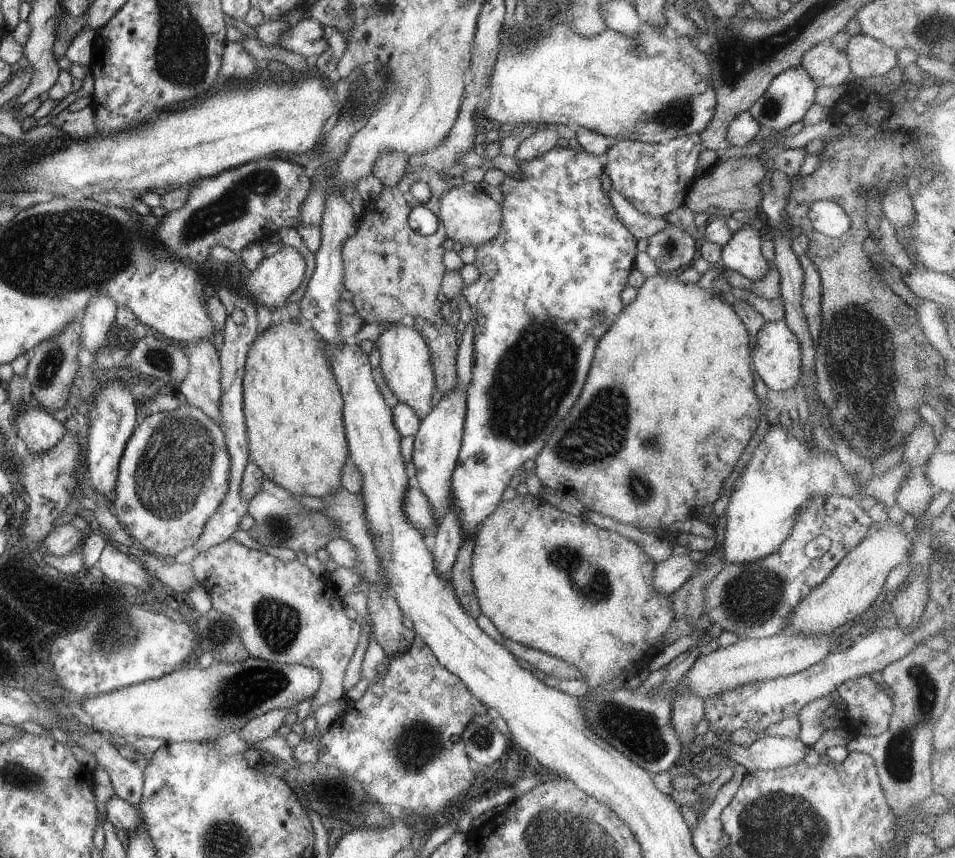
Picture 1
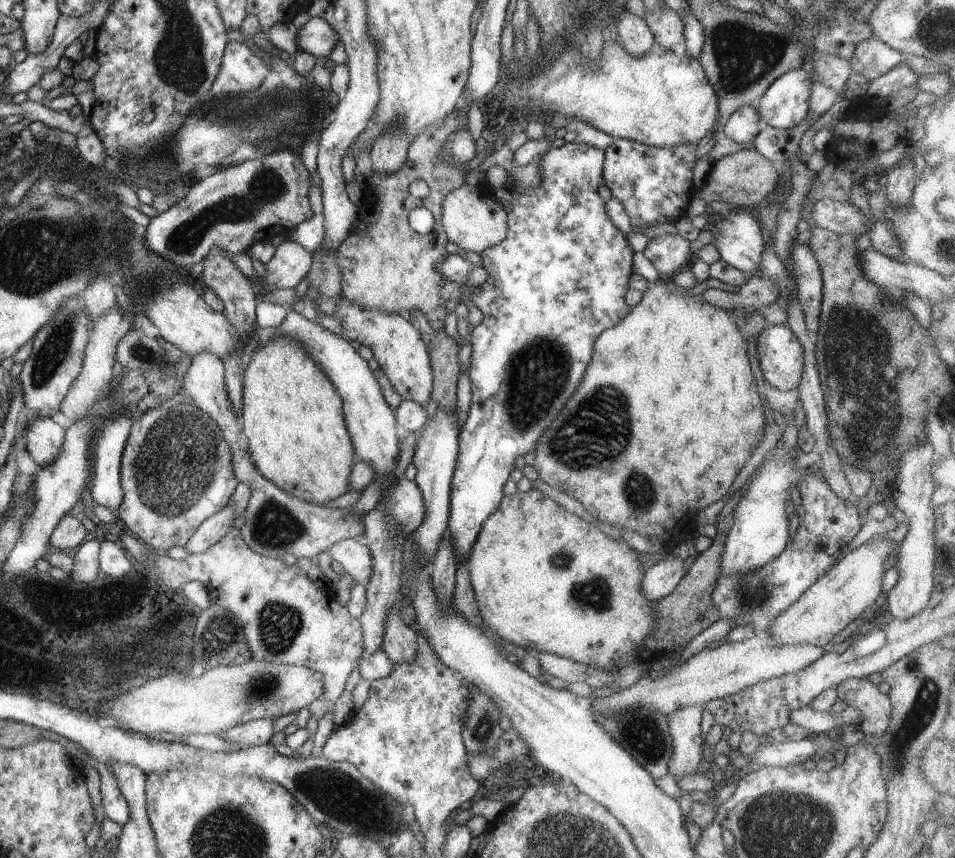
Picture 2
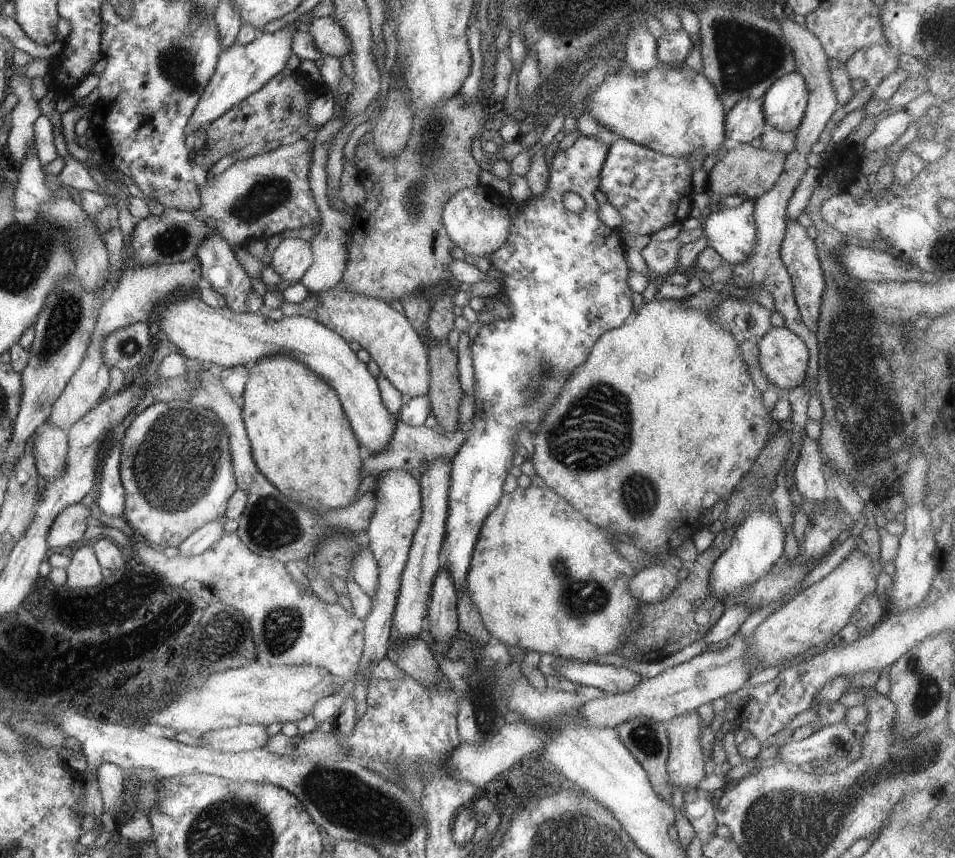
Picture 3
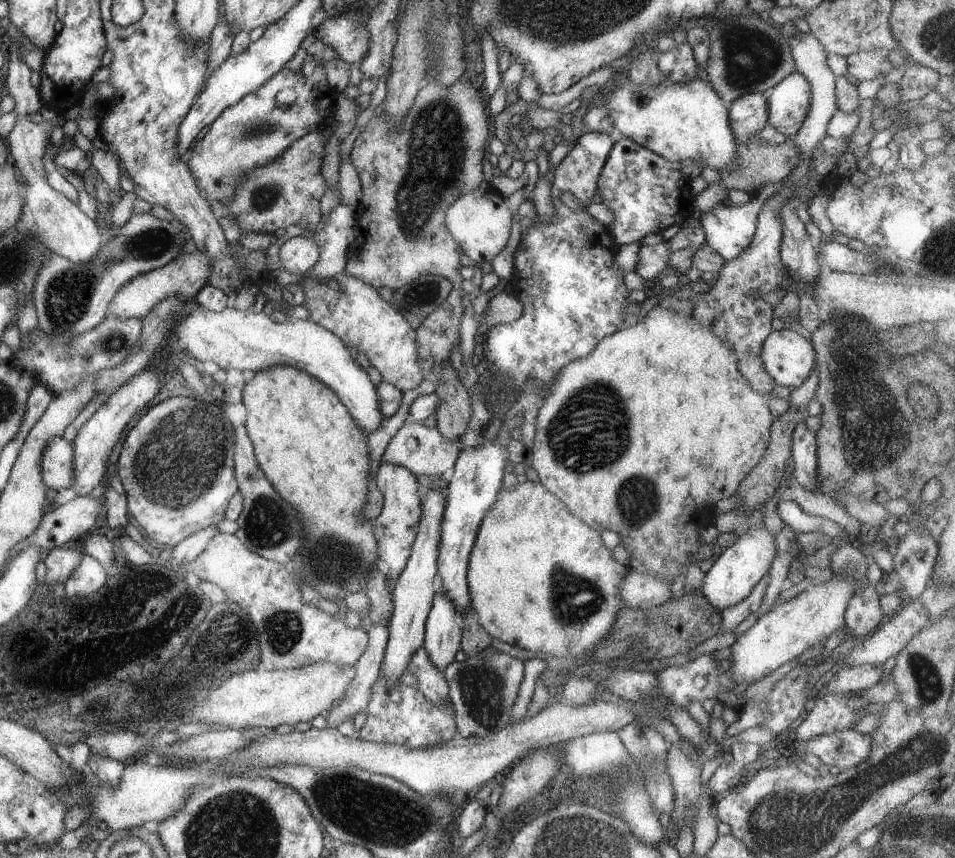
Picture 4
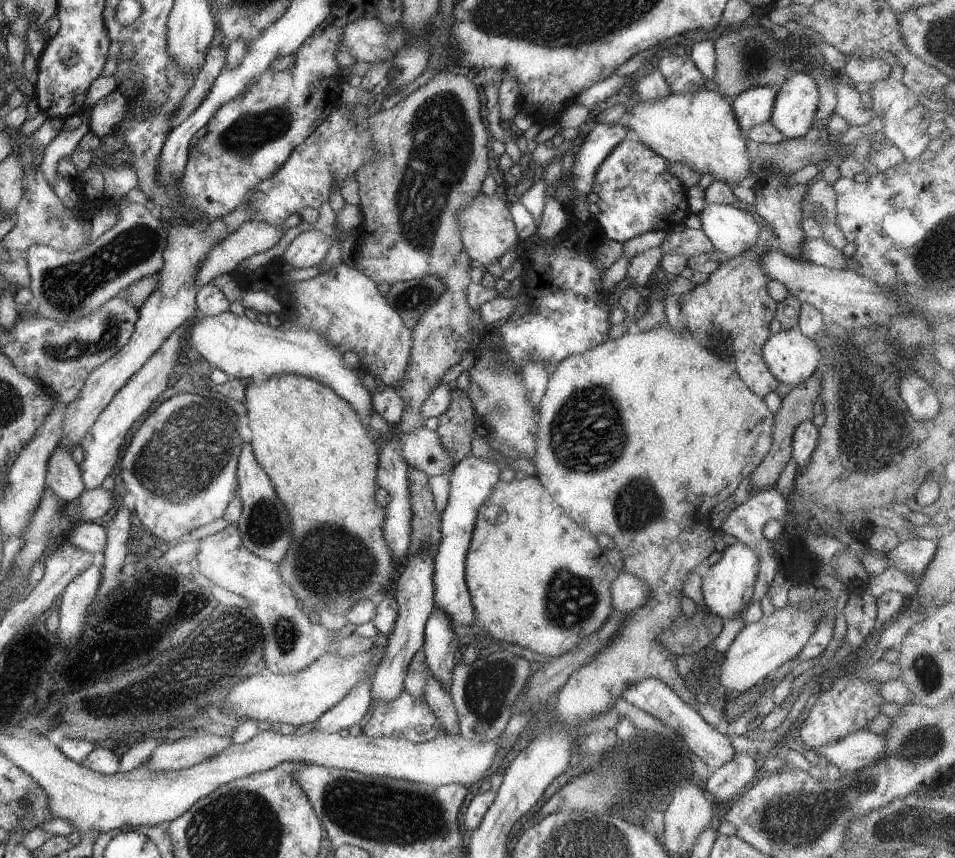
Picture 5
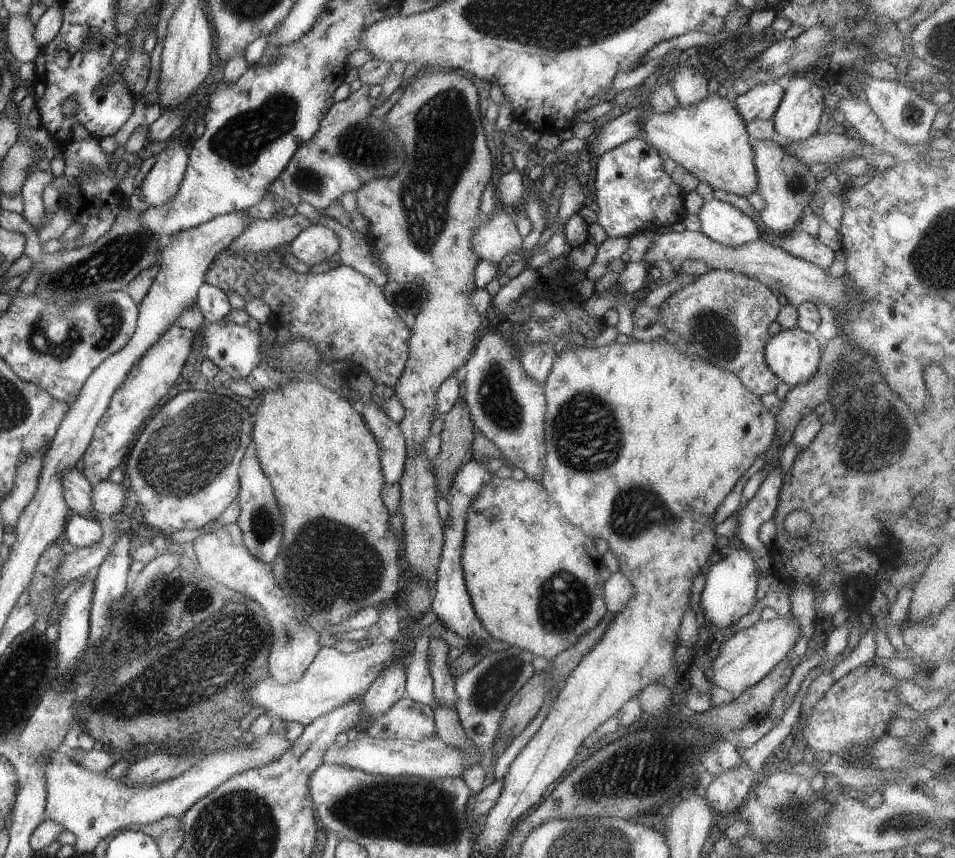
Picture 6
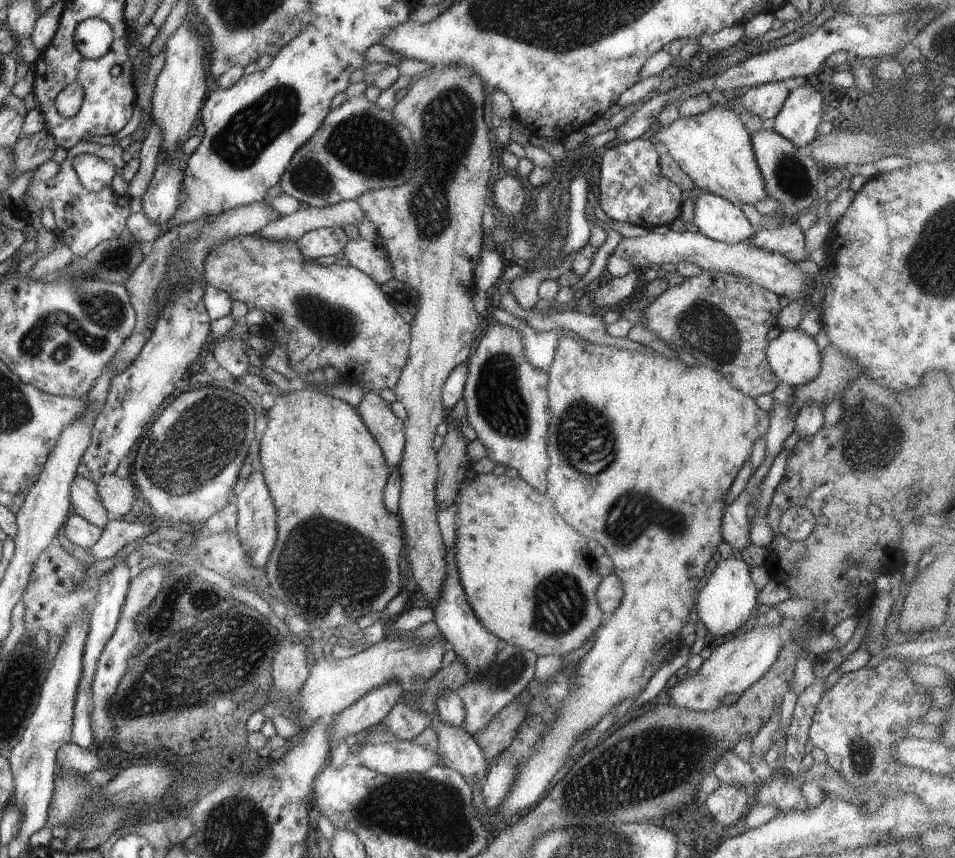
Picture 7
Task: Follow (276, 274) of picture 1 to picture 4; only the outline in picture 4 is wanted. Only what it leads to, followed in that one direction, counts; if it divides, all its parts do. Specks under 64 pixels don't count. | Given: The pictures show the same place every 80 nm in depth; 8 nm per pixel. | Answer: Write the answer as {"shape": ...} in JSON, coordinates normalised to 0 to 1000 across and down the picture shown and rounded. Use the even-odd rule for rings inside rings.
{"shape":[[[325,275],[307,276],[297,282],[292,290],[293,311],[319,323],[333,305],[336,289]]]}

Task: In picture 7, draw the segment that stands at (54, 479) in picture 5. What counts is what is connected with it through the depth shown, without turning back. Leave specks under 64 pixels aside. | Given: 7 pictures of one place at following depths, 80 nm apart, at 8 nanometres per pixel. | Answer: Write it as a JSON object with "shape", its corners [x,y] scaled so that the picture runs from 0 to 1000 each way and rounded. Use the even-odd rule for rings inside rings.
{"shape":[[[81,555],[74,566],[74,592],[80,599],[89,603],[94,611],[105,614],[107,618],[114,610],[114,597],[107,587],[102,572],[102,563],[94,558]]]}

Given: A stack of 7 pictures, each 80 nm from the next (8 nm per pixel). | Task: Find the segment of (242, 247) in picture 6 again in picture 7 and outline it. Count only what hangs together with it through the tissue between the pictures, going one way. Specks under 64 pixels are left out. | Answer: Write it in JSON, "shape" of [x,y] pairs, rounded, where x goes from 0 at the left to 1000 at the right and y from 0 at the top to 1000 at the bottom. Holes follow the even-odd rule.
{"shape":[[[375,233],[356,234],[348,240],[313,242],[304,251],[295,251],[285,258],[268,273],[288,280],[304,279],[311,281],[318,273],[329,267],[350,265],[359,267],[360,263],[376,263],[384,256]]]}

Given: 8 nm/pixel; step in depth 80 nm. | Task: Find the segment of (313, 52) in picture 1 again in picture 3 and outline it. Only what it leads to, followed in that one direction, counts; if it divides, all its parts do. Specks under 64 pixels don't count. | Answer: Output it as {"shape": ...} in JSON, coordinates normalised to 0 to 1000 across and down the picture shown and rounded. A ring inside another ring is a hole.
{"shape":[[[348,17],[345,20],[329,20],[323,36],[329,44],[329,51],[338,64],[355,69],[369,64],[366,43]]]}

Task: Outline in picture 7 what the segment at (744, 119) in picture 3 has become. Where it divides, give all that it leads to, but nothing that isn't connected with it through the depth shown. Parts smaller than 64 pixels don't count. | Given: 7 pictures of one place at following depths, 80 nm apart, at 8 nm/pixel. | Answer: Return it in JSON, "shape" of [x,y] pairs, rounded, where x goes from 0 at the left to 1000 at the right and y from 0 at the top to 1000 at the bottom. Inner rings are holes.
{"shape":[[[808,94],[784,103],[771,119],[774,126],[784,128],[796,138],[810,139],[826,110],[821,94]]]}

